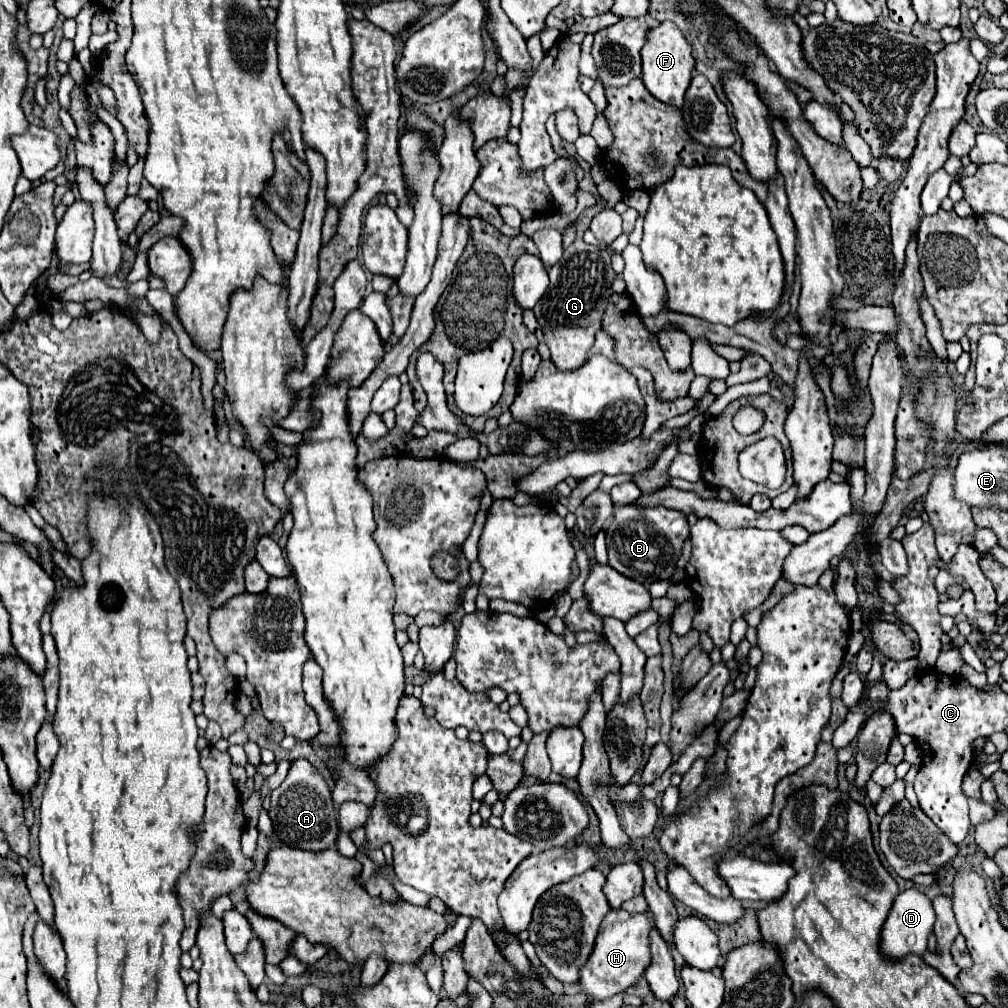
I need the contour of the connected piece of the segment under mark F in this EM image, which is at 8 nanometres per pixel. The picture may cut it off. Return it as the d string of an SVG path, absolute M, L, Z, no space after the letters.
M665 21L655 29L651 29L649 41L643 47L643 75L641 75L649 93L667 105L683 107L683 97L691 85L693 71L695 71L695 57L691 53L691 45L683 37L683 33L675 27L675 23Z

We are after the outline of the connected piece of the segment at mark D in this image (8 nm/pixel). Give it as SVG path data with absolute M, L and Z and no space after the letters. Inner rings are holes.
M907 889L899 893L895 905L891 907L891 915L887 917L887 925L883 925L883 949L891 953L891 957L905 957L907 953L921 955L927 951L927 939L933 933L935 911L931 899L919 889Z

